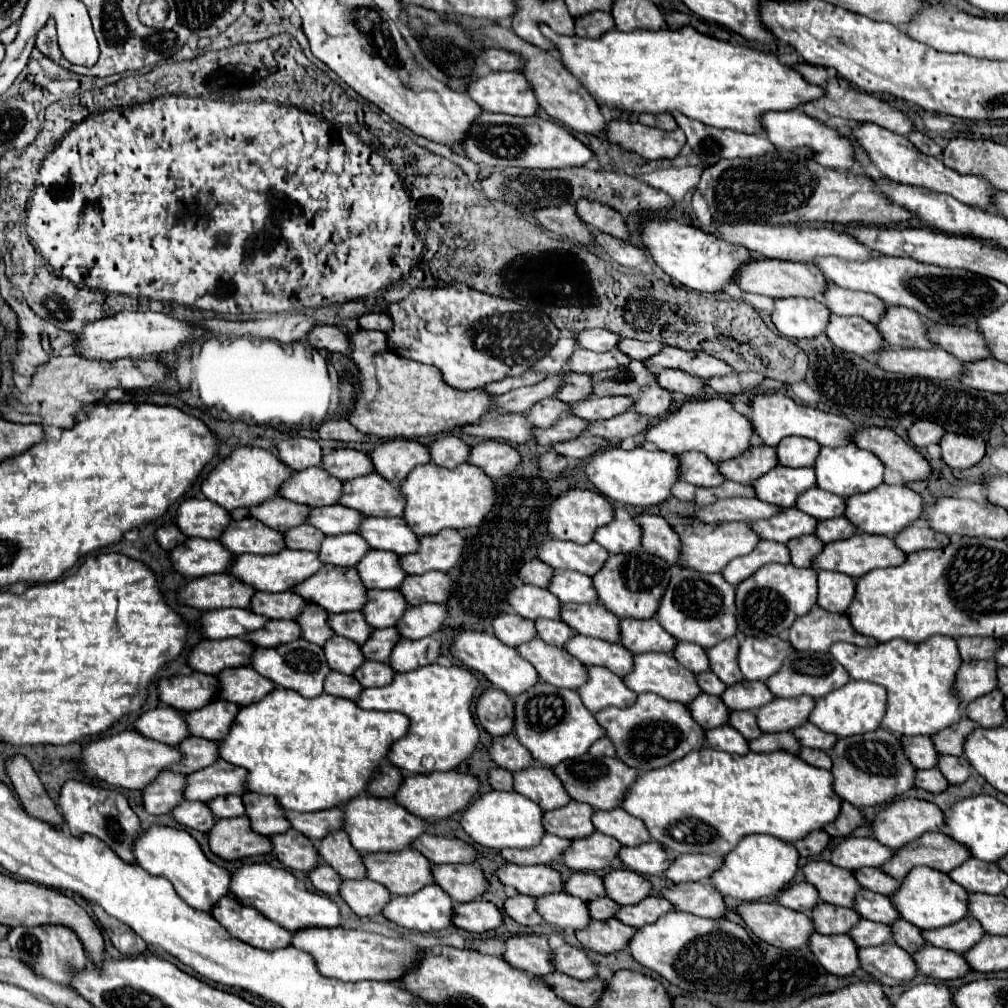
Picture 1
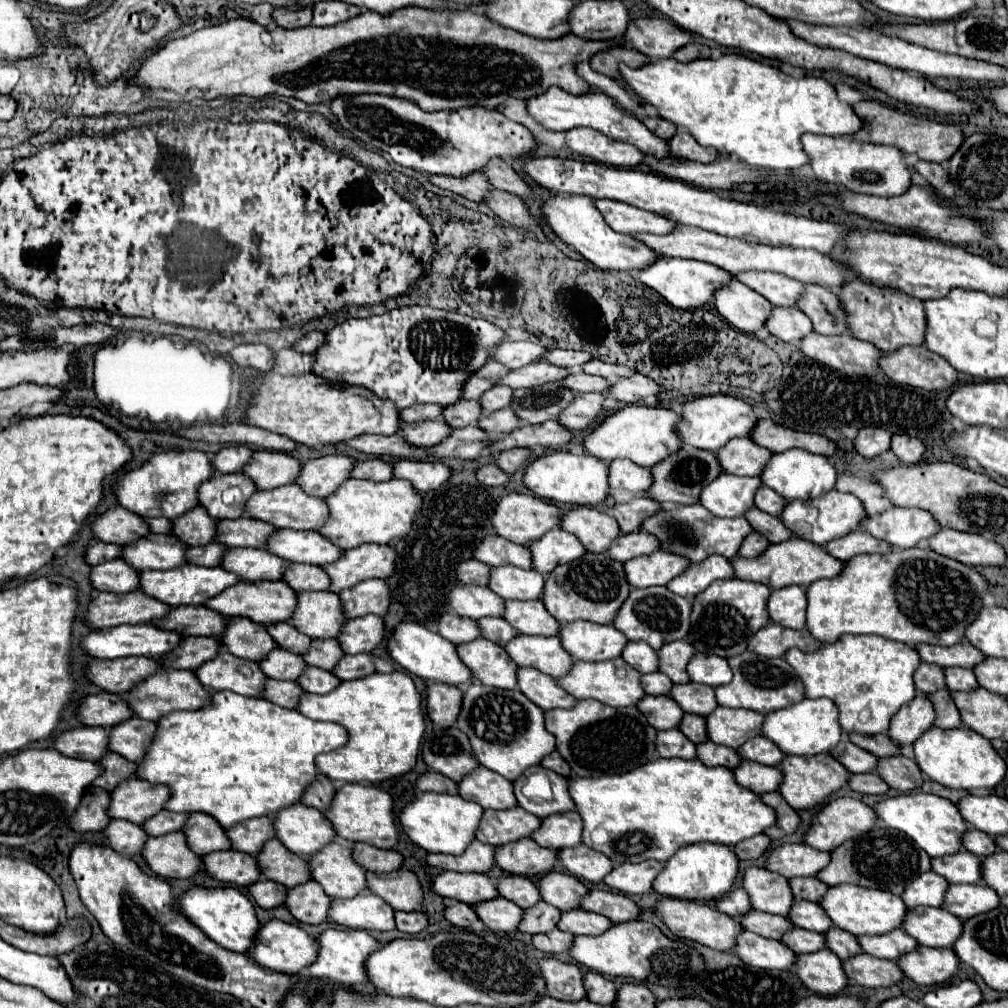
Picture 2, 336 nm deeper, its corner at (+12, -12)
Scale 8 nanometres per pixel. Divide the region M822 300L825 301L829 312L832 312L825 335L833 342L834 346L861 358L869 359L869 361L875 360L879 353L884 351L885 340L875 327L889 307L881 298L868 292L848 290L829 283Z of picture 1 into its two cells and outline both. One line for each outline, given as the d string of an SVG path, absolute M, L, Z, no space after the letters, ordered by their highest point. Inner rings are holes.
M829 283L822 300L825 301L829 312L835 316L861 316L874 325L880 321L889 307L881 298L868 292L840 288L833 283Z
M832 314L825 335L837 348L869 361L875 360L885 348L885 340L879 330L861 316L842 317Z

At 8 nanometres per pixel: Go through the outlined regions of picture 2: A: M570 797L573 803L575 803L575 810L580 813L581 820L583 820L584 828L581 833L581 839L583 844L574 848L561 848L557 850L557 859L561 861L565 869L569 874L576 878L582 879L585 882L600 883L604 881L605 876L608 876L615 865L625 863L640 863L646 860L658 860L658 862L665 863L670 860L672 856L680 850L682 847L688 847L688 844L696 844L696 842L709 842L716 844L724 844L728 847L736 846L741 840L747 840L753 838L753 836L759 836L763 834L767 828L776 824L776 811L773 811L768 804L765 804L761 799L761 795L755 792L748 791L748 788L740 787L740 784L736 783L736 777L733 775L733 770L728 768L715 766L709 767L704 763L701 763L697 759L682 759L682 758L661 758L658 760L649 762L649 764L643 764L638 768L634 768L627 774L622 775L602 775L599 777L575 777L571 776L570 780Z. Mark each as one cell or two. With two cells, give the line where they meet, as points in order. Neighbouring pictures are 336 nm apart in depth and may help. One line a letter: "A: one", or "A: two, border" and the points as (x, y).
A: two, border (583, 842), (585, 845), (604, 854), (614, 865)

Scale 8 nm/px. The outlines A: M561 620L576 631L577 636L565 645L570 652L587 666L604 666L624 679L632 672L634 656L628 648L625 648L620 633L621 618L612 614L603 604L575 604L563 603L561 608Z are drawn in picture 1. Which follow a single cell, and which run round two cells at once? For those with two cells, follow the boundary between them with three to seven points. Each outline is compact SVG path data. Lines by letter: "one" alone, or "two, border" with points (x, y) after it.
A: two, border (577, 634), (600, 637), (610, 642), (620, 643)

